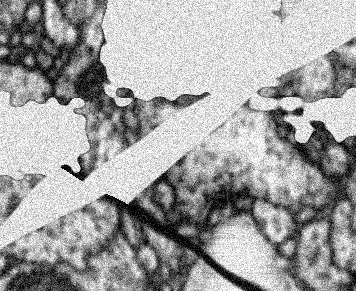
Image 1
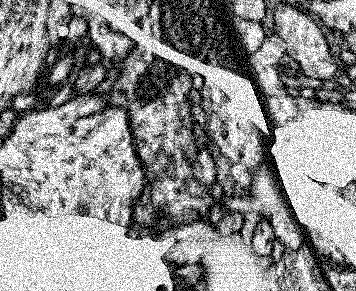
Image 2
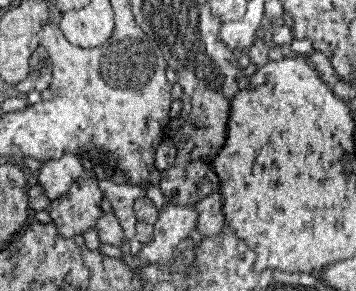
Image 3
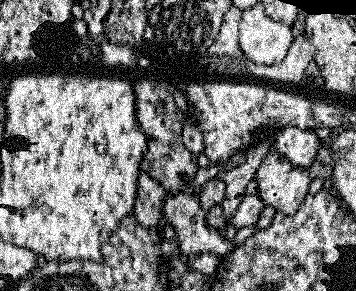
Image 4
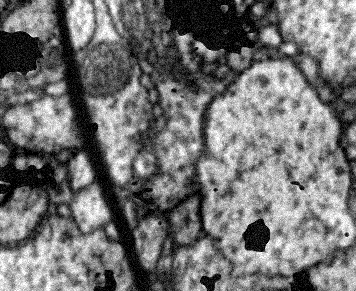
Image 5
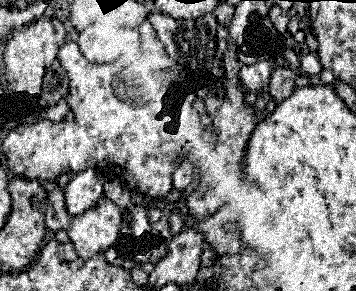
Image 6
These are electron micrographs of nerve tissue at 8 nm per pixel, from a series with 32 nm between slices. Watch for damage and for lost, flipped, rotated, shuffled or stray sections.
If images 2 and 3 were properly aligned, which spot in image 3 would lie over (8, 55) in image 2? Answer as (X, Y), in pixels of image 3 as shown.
(328, 16)

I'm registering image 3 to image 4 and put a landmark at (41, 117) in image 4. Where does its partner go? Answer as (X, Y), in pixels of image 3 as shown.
(317, 138)

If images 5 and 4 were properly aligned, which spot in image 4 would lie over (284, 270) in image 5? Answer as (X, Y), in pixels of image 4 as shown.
(57, 253)

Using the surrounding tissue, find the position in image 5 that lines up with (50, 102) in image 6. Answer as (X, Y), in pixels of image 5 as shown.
(50, 77)

